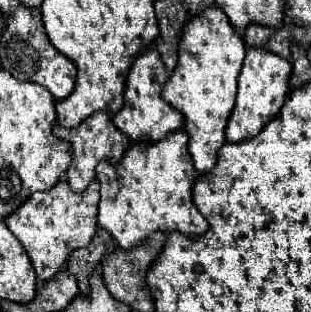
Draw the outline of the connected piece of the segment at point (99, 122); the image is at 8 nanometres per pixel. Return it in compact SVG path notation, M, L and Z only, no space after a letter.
M99 111L99 113L93 113L89 119L85 119L79 127L75 129L69 129L69 143L73 145L73 163L71 167L67 169L67 183L71 185L73 191L77 193L83 193L83 189L89 187L89 183L95 179L95 167L99 161L107 159L107 161L113 161L113 163L119 163L121 157L125 155L125 151L129 149L129 139L125 137L125 133L121 133L109 113L105 111Z

